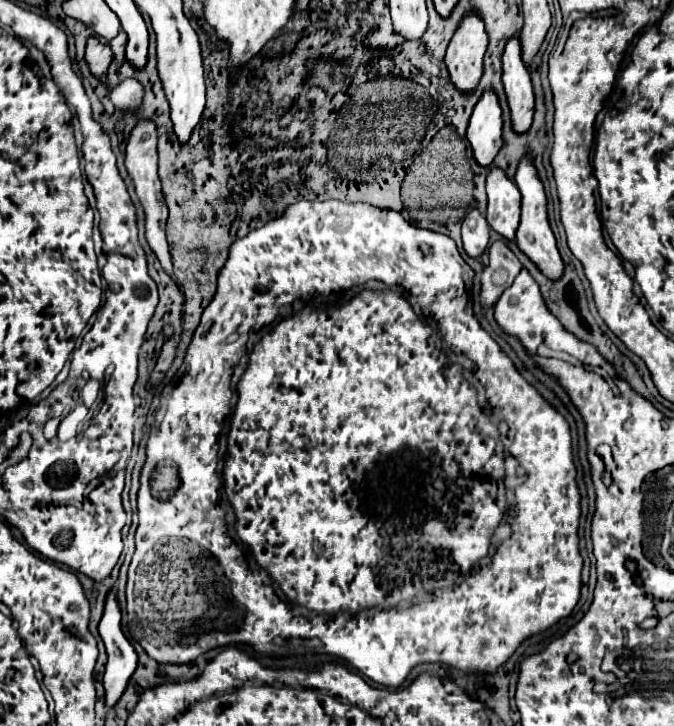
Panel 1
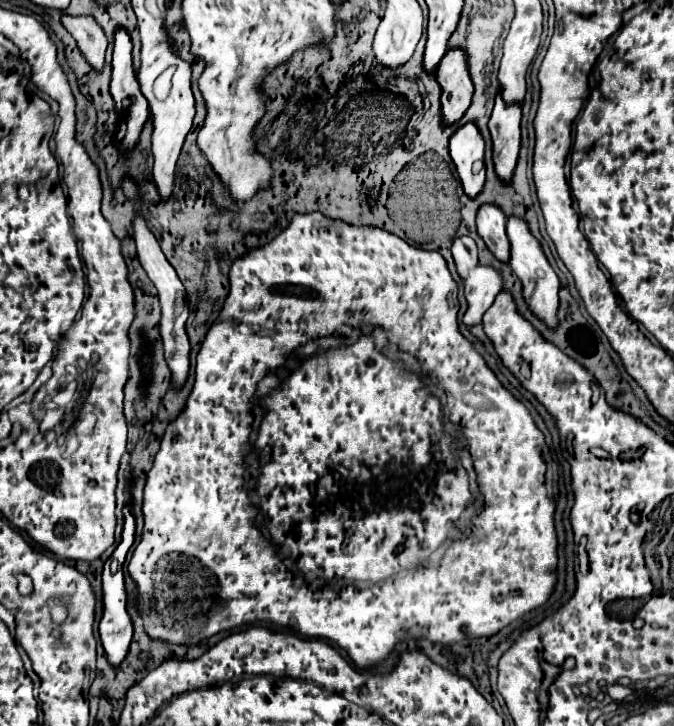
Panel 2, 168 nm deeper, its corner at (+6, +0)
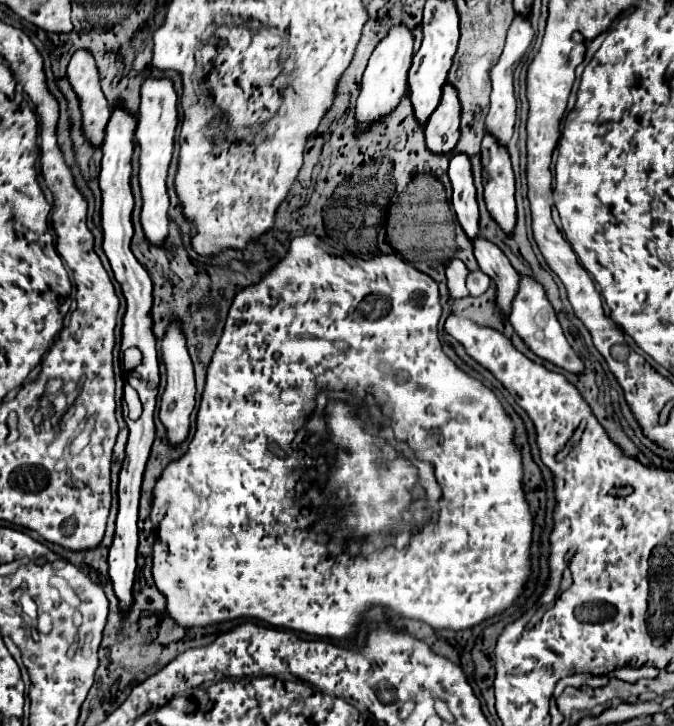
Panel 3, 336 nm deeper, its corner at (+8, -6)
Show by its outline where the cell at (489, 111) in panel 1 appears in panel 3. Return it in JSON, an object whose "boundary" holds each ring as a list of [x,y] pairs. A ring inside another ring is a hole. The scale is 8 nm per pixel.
{"boundary":[[[456,153],[450,159],[448,177],[452,181],[452,207],[456,217],[470,239],[478,235],[478,201],[476,201],[476,185],[472,177],[470,157],[466,153]]]}

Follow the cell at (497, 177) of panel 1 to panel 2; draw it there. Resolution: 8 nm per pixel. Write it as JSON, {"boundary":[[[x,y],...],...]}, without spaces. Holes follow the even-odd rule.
{"boundary":[[[484,205],[478,211],[476,225],[478,225],[478,235],[482,237],[482,241],[490,249],[490,253],[498,261],[508,263],[510,261],[510,243],[508,243],[508,237],[506,237],[506,217],[504,217],[504,213],[494,205]]]}

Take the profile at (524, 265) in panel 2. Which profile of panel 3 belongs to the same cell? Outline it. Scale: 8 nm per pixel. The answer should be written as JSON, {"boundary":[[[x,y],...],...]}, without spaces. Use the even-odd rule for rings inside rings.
{"boundary":[[[522,275],[520,277],[520,285],[518,285],[518,293],[512,301],[512,311],[510,311],[510,323],[516,329],[516,333],[526,341],[526,345],[542,359],[556,363],[558,367],[564,367],[566,371],[572,373],[582,373],[584,365],[580,361],[580,357],[572,351],[572,347],[568,345],[562,327],[556,319],[556,311],[548,301],[548,295],[544,291],[544,287],[530,275]]]}

